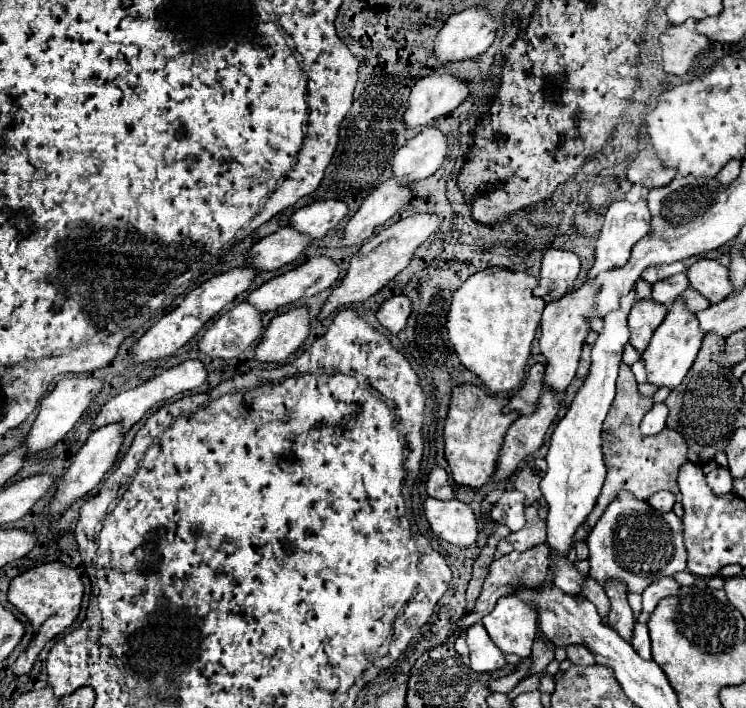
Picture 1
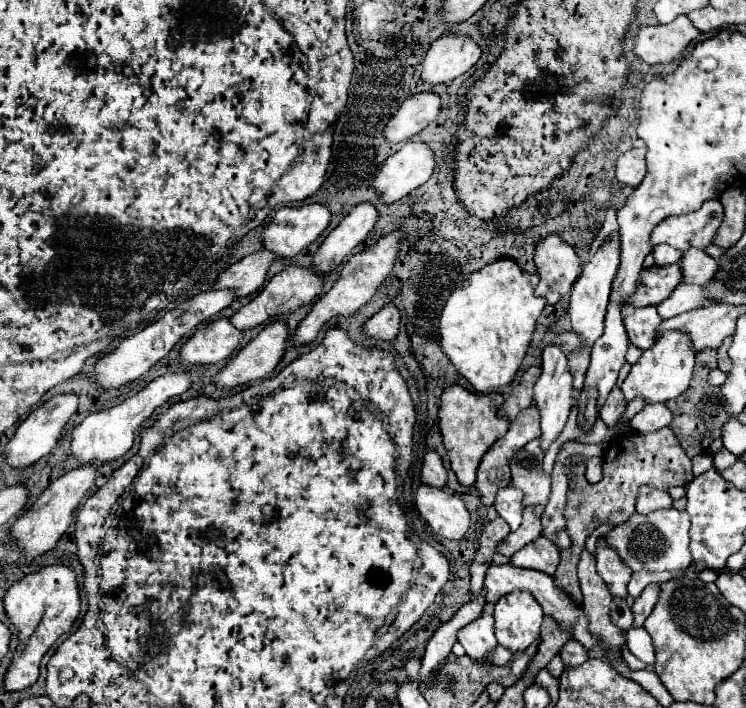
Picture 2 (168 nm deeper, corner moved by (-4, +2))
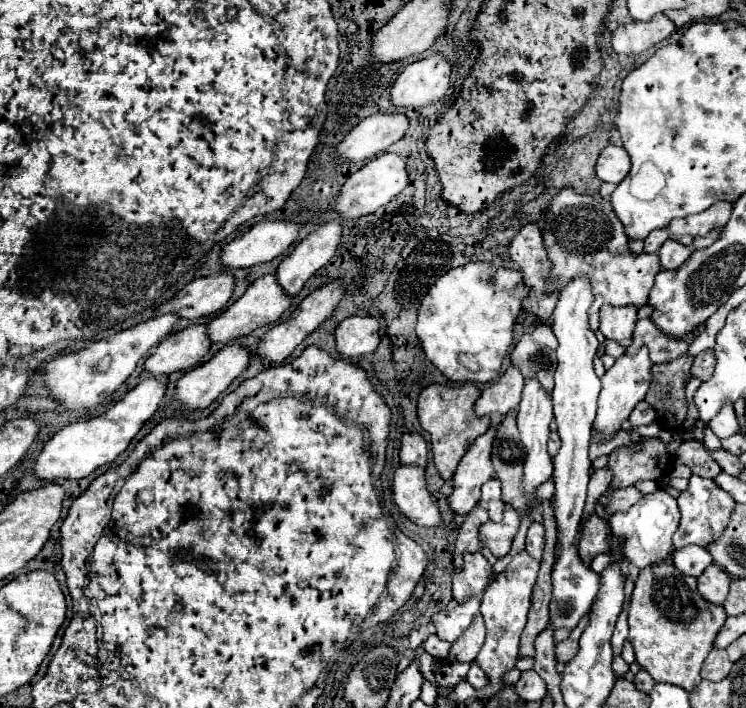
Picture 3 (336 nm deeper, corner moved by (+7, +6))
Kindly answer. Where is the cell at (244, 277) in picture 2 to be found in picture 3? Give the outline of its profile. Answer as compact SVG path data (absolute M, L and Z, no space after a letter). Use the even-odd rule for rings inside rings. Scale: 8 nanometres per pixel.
M216 272L204 278L196 278L186 284L172 300L168 300L156 314L174 312L182 318L200 318L220 312L234 292L234 274Z

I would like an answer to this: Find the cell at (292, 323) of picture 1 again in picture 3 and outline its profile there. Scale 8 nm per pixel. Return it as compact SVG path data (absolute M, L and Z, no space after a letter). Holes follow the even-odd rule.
M228 344L218 354L214 354L208 362L196 366L194 370L188 370L176 386L176 398L182 402L182 410L200 410L210 406L230 384L234 378L238 378L248 366L250 366L252 354L242 344Z

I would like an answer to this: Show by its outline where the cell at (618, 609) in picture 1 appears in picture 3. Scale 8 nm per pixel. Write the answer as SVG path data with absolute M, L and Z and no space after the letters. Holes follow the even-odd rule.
M592 514L584 522L584 534L582 534L580 548L578 548L578 554L586 566L592 564L596 554L610 554L612 546L610 546L608 538L610 538L610 530L608 530L606 520Z

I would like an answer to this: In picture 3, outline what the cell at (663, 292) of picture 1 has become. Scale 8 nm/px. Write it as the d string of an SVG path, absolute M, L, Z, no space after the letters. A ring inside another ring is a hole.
M564 188L550 204L546 212L544 246L548 250L548 258L552 260L552 276L558 276L558 288L562 290L572 278L580 274L590 274L594 304L590 306L588 318L590 328L598 326L598 310L602 304L626 306L634 304L642 308L648 302L648 294L654 286L656 274L660 268L658 254L632 254L628 248L628 238L620 220L616 218L610 202L600 196L574 194L572 188Z

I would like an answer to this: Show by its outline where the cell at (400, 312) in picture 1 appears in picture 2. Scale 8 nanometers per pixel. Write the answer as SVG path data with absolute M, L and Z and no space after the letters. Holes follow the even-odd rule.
M393 304L381 308L375 316L371 316L363 324L363 334L369 338L379 338L379 340L391 342L399 332L399 316L401 314Z

